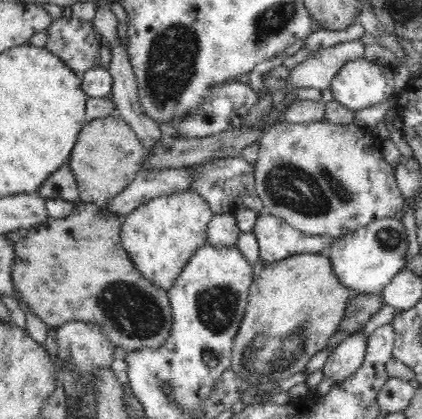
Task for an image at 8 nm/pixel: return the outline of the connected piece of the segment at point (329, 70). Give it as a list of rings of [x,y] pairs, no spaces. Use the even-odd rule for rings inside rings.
[[[356,39],[318,49],[289,70],[286,82],[293,88],[317,88],[321,91],[329,88],[336,73],[346,62],[363,58],[364,48],[362,40]]]

